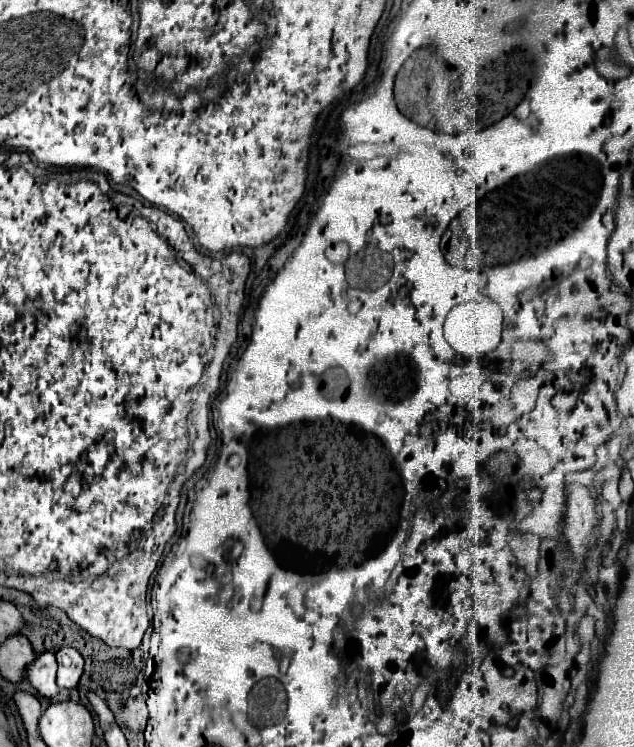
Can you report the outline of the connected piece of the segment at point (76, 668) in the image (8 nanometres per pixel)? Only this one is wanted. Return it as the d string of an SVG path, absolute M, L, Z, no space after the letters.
M61 647L55 651L57 659L57 685L65 689L77 687L83 673L83 657L73 647Z

